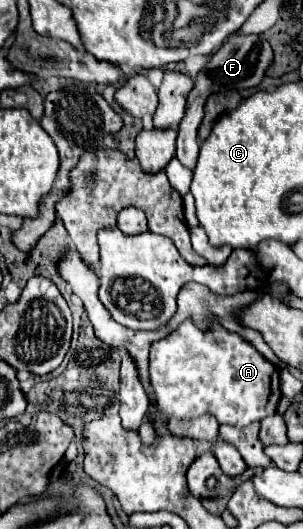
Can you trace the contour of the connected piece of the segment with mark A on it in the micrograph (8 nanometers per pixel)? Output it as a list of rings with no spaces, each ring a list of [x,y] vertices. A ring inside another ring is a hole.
[[[213,315],[209,329],[197,327],[191,319],[183,321],[179,329],[165,339],[153,341],[149,353],[149,379],[155,393],[147,417],[157,435],[167,429],[167,419],[195,419],[215,415],[223,425],[247,427],[277,413],[281,399],[279,369],[269,363],[247,339],[227,331]]]

